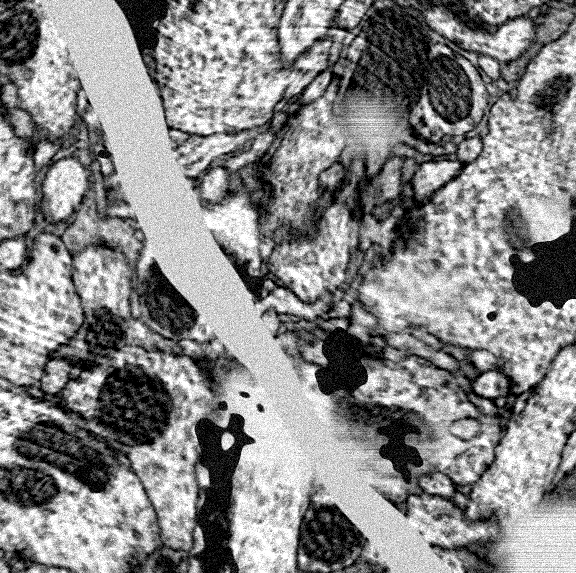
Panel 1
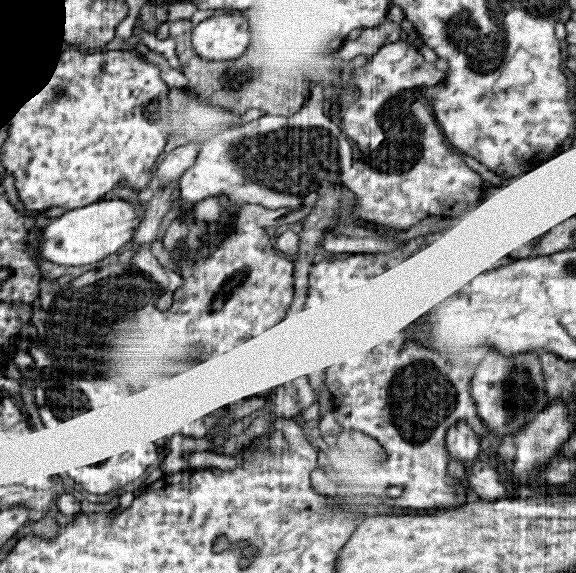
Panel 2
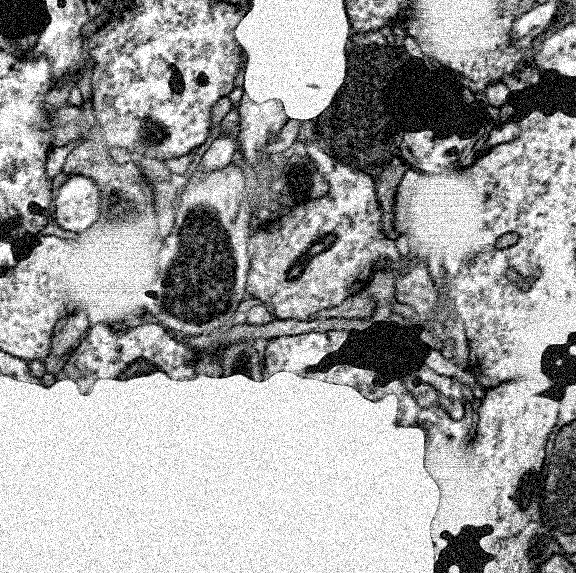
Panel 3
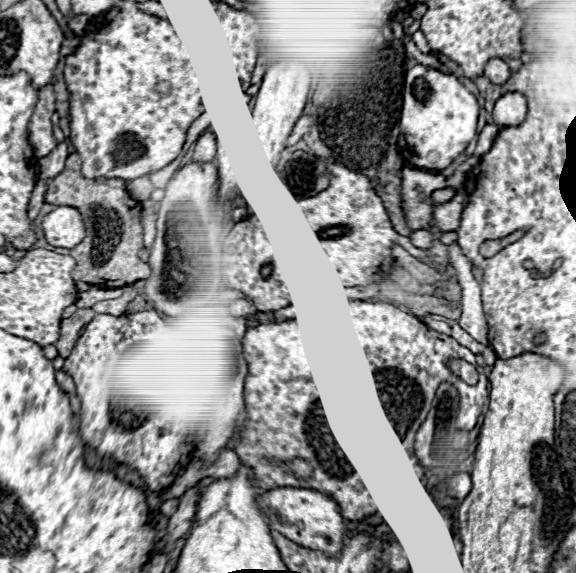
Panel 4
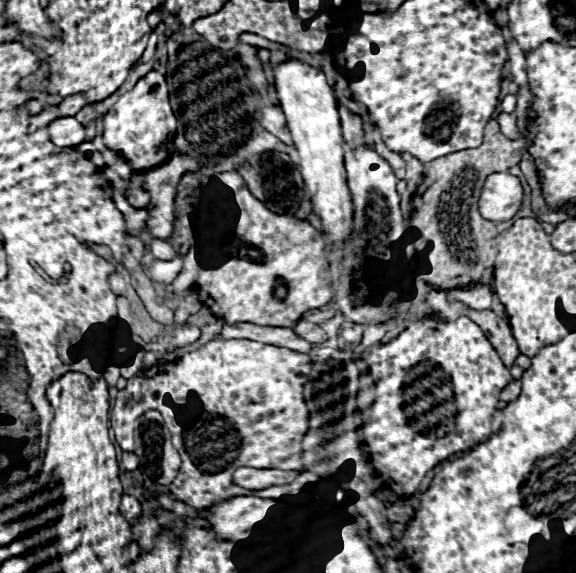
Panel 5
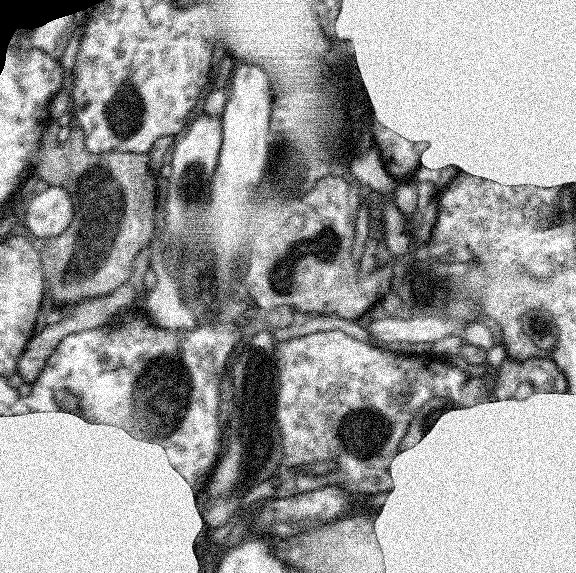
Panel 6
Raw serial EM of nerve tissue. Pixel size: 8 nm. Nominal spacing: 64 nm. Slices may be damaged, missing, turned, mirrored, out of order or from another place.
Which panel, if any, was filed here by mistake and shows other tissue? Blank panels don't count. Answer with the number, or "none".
none

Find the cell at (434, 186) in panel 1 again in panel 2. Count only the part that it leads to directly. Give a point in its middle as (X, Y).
(196, 461)

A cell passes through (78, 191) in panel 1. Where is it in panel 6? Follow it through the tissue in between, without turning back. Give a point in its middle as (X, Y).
(50, 214)

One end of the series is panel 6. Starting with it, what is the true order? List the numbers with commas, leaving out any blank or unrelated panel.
6, 5, 4, 3, 2, 1

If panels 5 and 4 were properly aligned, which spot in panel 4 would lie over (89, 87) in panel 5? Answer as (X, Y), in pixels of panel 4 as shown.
(488, 60)

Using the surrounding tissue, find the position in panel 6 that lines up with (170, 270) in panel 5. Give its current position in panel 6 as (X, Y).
(417, 267)

